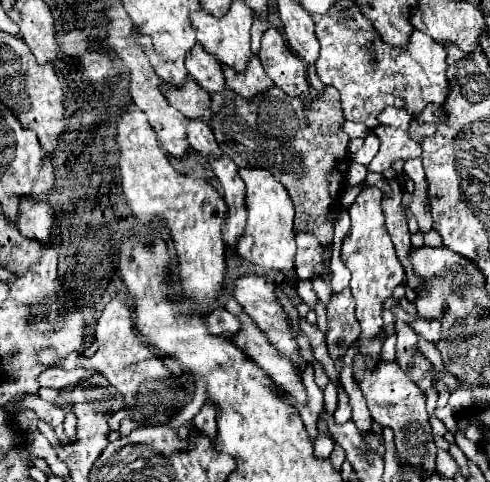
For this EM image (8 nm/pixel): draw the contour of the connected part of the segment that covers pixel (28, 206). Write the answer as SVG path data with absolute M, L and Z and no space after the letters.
M34 196L20 198L20 212L16 226L24 238L48 242L54 224L54 210L46 200L38 200Z

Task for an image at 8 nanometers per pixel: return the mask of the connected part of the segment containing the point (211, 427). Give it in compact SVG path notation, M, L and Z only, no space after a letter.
M206 402L200 412L194 416L192 424L196 426L196 430L200 430L206 438L214 438L216 436L216 416L214 416L214 404Z

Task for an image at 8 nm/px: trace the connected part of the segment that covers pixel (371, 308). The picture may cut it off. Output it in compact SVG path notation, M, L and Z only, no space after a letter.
M364 186L354 204L348 208L352 218L350 236L342 244L342 262L352 272L350 290L356 300L356 318L360 320L362 334L360 334L360 354L368 356L368 368L372 368L380 360L382 348L382 302L392 296L392 290L406 278L406 272L394 252L394 244L390 234L386 232L384 214L380 208L382 190L376 186Z

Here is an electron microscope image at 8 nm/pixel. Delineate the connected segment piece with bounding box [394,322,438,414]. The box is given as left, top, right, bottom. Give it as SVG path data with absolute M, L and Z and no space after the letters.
M396 322L396 336L398 336L398 344L396 344L396 362L398 366L410 376L410 380L414 384L418 384L420 390L426 392L426 406L432 414L432 410L436 408L436 398L438 392L432 388L432 374L430 374L430 362L418 352L416 344L416 332L406 324L406 322Z

